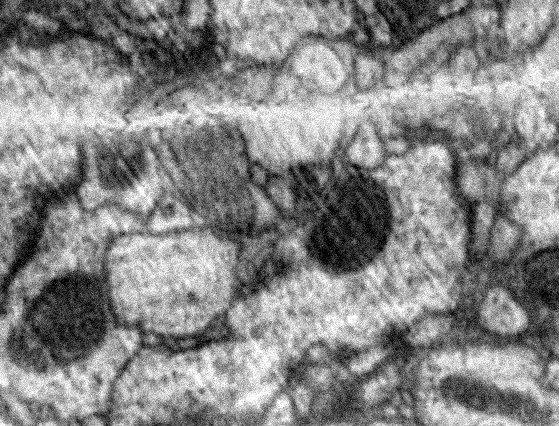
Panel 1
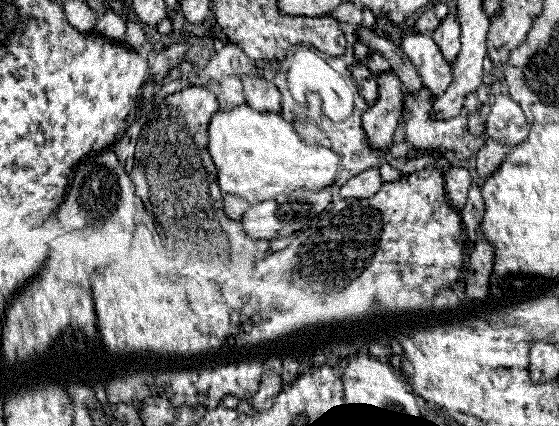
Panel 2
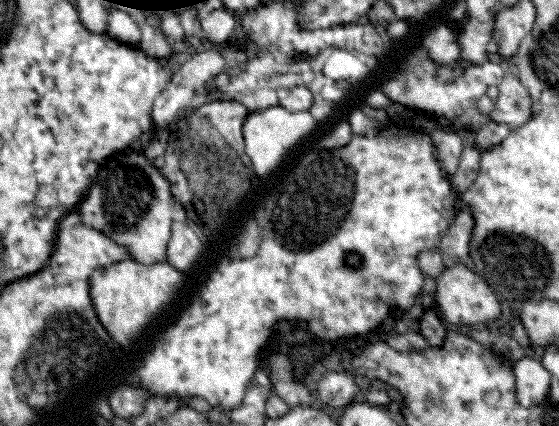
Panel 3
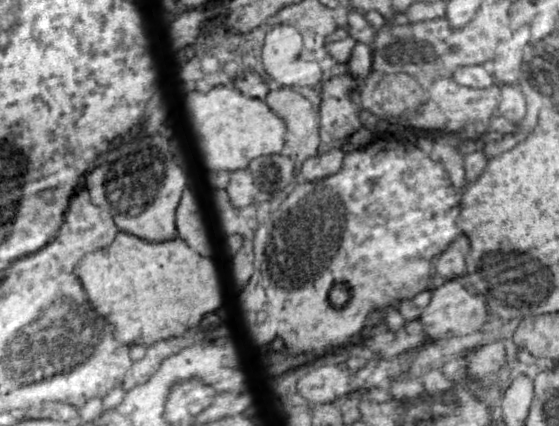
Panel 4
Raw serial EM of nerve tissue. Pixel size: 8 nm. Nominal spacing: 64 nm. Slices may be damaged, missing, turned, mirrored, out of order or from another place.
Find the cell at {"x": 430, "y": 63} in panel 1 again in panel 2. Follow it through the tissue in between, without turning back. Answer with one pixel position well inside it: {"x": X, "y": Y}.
{"x": 379, "y": 125}

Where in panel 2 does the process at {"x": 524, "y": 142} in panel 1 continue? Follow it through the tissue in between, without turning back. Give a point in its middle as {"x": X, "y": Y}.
{"x": 506, "y": 123}

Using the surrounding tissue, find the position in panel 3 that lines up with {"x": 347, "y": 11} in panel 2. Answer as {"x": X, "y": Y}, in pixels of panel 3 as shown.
{"x": 387, "y": 13}

